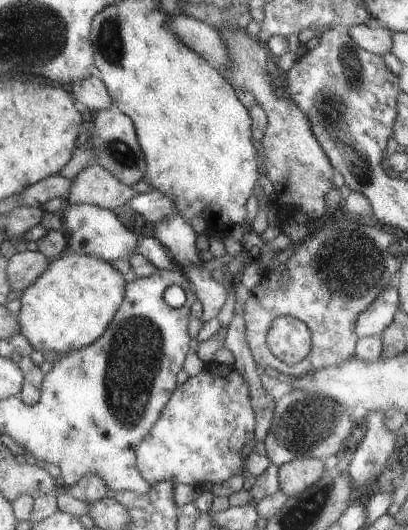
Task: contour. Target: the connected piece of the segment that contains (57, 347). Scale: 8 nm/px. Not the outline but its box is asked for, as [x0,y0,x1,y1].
[18,253,128,354]

